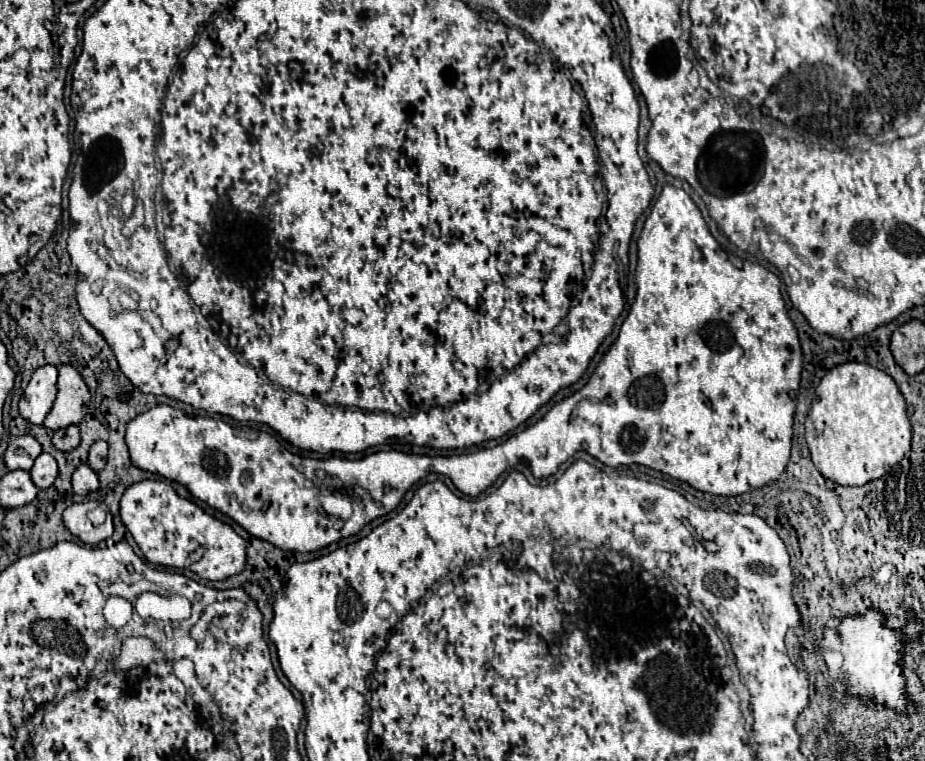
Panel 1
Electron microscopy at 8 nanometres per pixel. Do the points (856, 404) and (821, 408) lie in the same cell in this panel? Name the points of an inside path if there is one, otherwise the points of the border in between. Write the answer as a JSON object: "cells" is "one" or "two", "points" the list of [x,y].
{"cells":"one","points":[[824,412]]}

